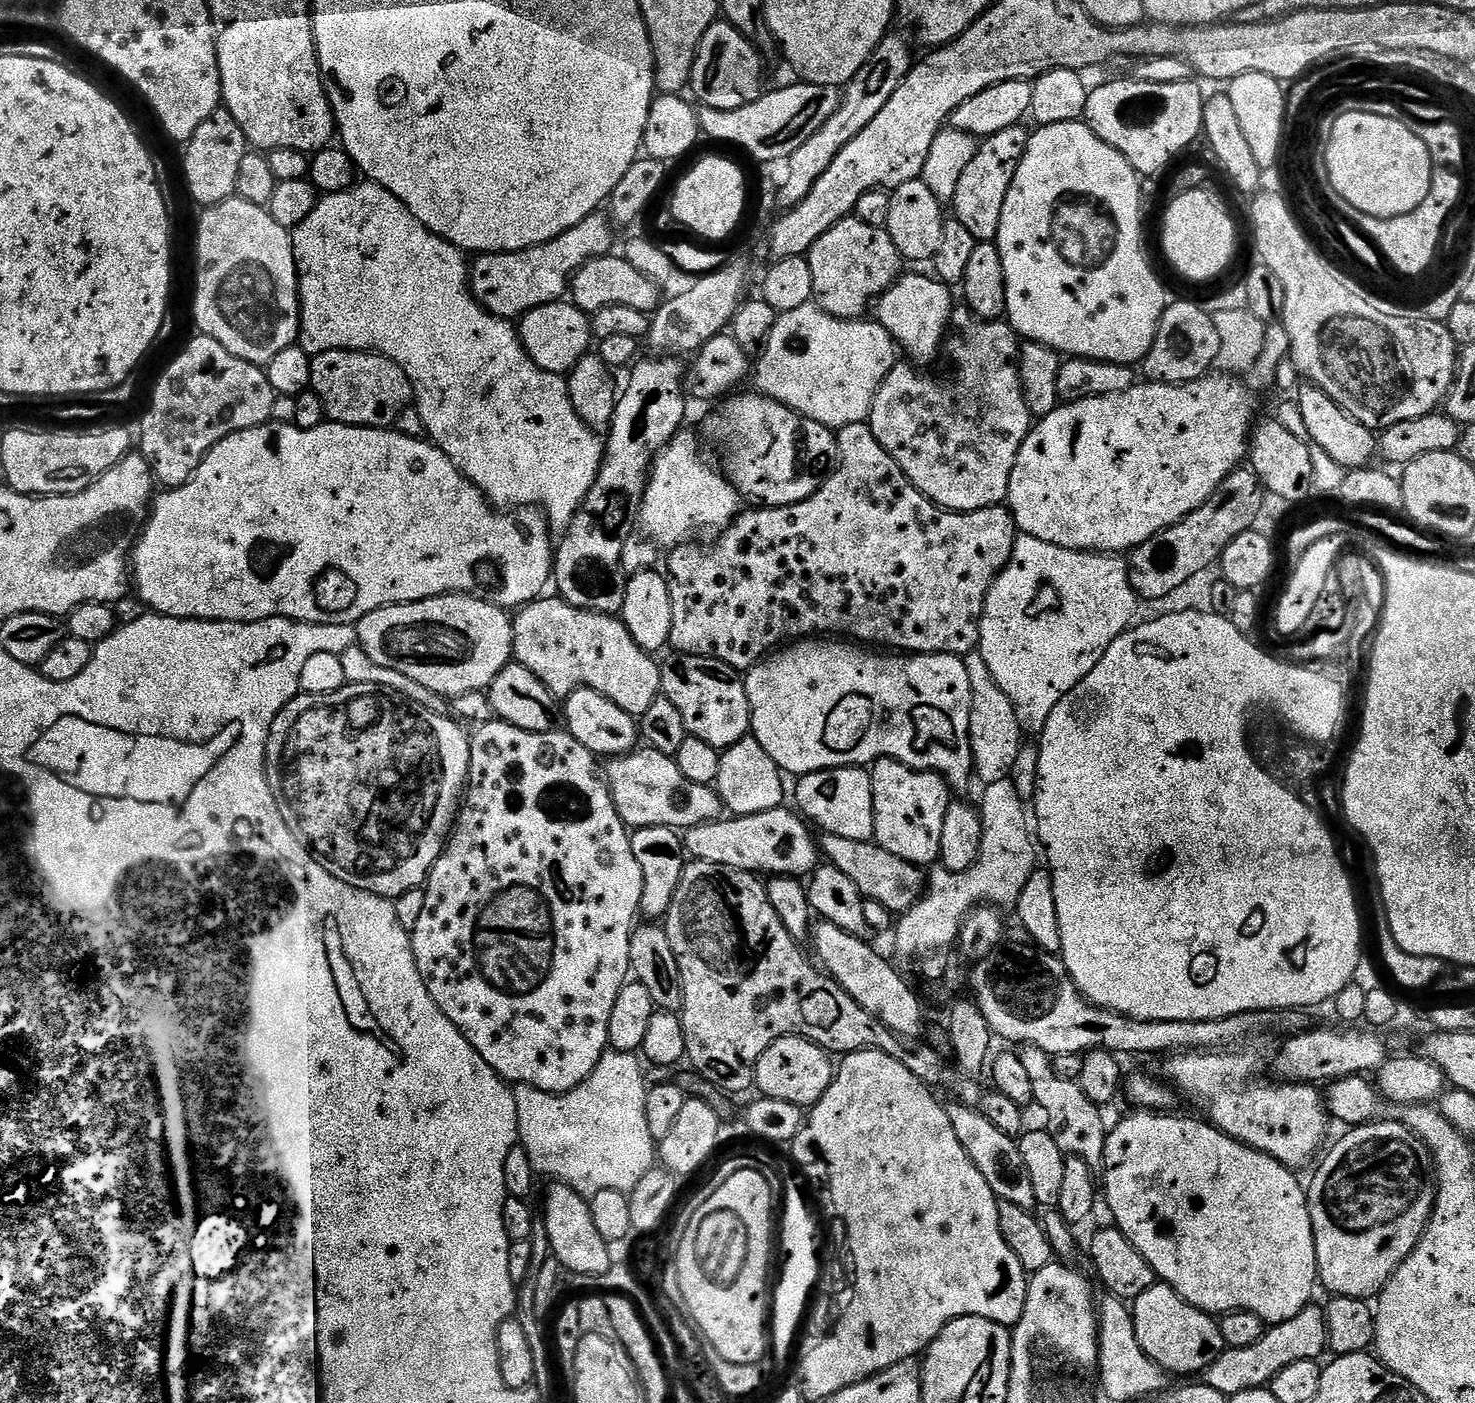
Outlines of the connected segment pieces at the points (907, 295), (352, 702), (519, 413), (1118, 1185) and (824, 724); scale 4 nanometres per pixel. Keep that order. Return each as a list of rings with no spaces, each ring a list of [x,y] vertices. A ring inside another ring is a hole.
[[[901,275],[881,296],[875,301],[875,323],[887,330],[902,349],[909,361],[920,366],[928,363],[942,352],[942,345],[950,332],[950,321],[954,311],[952,305],[953,289],[943,284],[941,280],[928,276]]]
[[[345,684],[342,690],[334,690],[334,694],[322,694],[321,696],[295,696],[289,704],[274,718],[274,726],[270,730],[268,739],[268,781],[270,790],[278,802],[278,810],[282,810],[282,818],[298,838],[298,842],[334,878],[346,882],[363,892],[369,892],[375,896],[395,898],[406,894],[406,890],[414,890],[421,887],[427,881],[428,874],[436,864],[436,859],[444,852],[444,846],[448,843],[449,836],[458,819],[458,813],[462,807],[462,797],[466,792],[468,783],[468,763],[470,762],[469,733],[461,727],[451,715],[443,716],[434,714],[425,708],[417,708],[416,705],[404,700],[396,693],[380,688],[377,684]]]
[[[357,182],[352,187],[342,190],[341,192],[330,192],[321,195],[316,201],[314,210],[310,210],[310,218],[306,218],[306,222],[302,222],[298,227],[291,229],[292,249],[294,250],[294,258],[296,259],[296,275],[300,282],[300,339],[298,346],[306,355],[310,357],[322,354],[326,350],[338,350],[339,348],[347,348],[354,352],[376,352],[379,356],[390,358],[402,371],[406,374],[406,378],[412,383],[414,393],[414,407],[418,410],[418,414],[422,414],[422,422],[427,439],[436,447],[441,448],[443,452],[450,458],[450,462],[454,462],[454,466],[458,466],[458,470],[466,479],[481,492],[488,503],[500,510],[515,510],[521,506],[539,506],[544,515],[548,517],[551,531],[556,534],[562,534],[570,526],[570,522],[576,516],[576,512],[582,506],[582,502],[586,498],[586,494],[590,490],[590,486],[594,486],[594,478],[598,474],[600,464],[604,461],[605,441],[601,439],[597,433],[586,426],[586,422],[582,422],[582,418],[578,418],[578,414],[574,410],[574,406],[570,402],[570,394],[568,393],[568,381],[559,372],[547,372],[542,370],[528,356],[528,351],[522,346],[520,341],[520,333],[517,325],[511,320],[504,320],[500,316],[495,316],[486,311],[480,304],[476,303],[476,299],[472,297],[472,293],[468,287],[468,274],[470,271],[469,257],[458,246],[454,246],[450,242],[446,242],[441,236],[435,236],[426,226],[422,226],[422,222],[418,222],[418,218],[414,218],[414,214],[410,214],[410,210],[406,210],[406,206],[402,206],[402,202],[398,202],[398,198],[394,198],[394,194],[390,194],[390,190],[386,190],[382,186],[371,182]]]
[[[1151,1110],[1133,1111],[1133,1116],[1120,1120],[1116,1125],[1111,1125],[1106,1150],[1104,1151],[1104,1184],[1102,1180],[1102,1200],[1108,1203],[1112,1211],[1115,1227],[1125,1236],[1150,1262],[1150,1266],[1156,1271],[1157,1277],[1163,1283],[1171,1286],[1178,1295],[1190,1306],[1209,1314],[1223,1314],[1226,1312],[1249,1312],[1258,1314],[1265,1325],[1281,1324],[1298,1310],[1302,1310],[1307,1304],[1313,1303],[1312,1291],[1317,1291],[1318,1277],[1316,1275],[1316,1251],[1314,1250],[1314,1230],[1312,1219],[1308,1209],[1308,1194],[1305,1185],[1300,1185],[1297,1173],[1287,1164],[1278,1162],[1273,1156],[1267,1156],[1265,1152],[1259,1152],[1253,1148],[1247,1148],[1242,1142],[1230,1138],[1225,1132],[1220,1131],[1203,1119],[1191,1120],[1188,1116],[1172,1116],[1176,1114],[1157,1114]]]
[[[804,638],[765,656],[743,677],[752,715],[751,735],[774,758],[781,773],[792,778],[831,768],[859,768],[878,760],[897,760],[920,772],[942,776],[953,793],[966,791],[974,784],[974,767],[970,734],[972,692],[963,659],[947,652],[884,654],[888,656],[876,652],[879,651],[852,642]]]

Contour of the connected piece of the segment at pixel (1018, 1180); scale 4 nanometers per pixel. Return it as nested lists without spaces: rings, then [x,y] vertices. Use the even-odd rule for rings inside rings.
[[[945,1103],[947,1117],[954,1128],[954,1134],[962,1143],[962,1148],[966,1150],[982,1176],[994,1190],[998,1200],[1013,1202],[1016,1206],[1028,1211],[1033,1211],[1037,1207],[1034,1198],[1034,1186],[1031,1185],[1030,1174],[1027,1173],[1026,1162],[1023,1161],[1019,1143],[1013,1138],[996,1128],[990,1120],[975,1107],[964,1106],[961,1110],[956,1110],[954,1103]]]

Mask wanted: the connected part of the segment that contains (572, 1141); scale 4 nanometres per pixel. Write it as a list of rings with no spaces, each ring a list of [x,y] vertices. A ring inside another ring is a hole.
[[[609,1050],[594,1066],[590,1075],[569,1092],[547,1092],[529,1084],[514,1088],[514,1106],[518,1106],[519,1147],[530,1154],[532,1168],[541,1177],[552,1176],[553,1181],[570,1186],[585,1198],[602,1194],[602,1190],[618,1190],[630,1194],[646,1172],[657,1167],[658,1141],[646,1126],[646,1094],[649,1085],[644,1084],[641,1061],[630,1052]]]

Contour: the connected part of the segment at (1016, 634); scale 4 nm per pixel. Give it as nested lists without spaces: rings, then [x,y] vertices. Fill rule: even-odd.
[[[1017,535],[1008,565],[996,574],[986,594],[978,651],[994,682],[1014,706],[1024,734],[1044,731],[1046,718],[1050,718],[1054,706],[1058,706],[1060,699],[1098,666],[1110,642],[1127,632],[1137,619],[1138,597],[1128,578],[1129,567],[1129,561],[1116,554],[1066,550],[1042,542],[1042,538]]]

